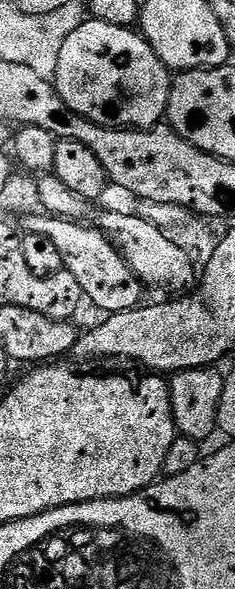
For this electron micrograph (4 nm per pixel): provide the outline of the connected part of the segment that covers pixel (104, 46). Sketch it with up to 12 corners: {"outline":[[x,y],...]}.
{"outline":[[91,19],[62,45],[64,104],[108,129],[168,112],[170,70],[135,28]]}

